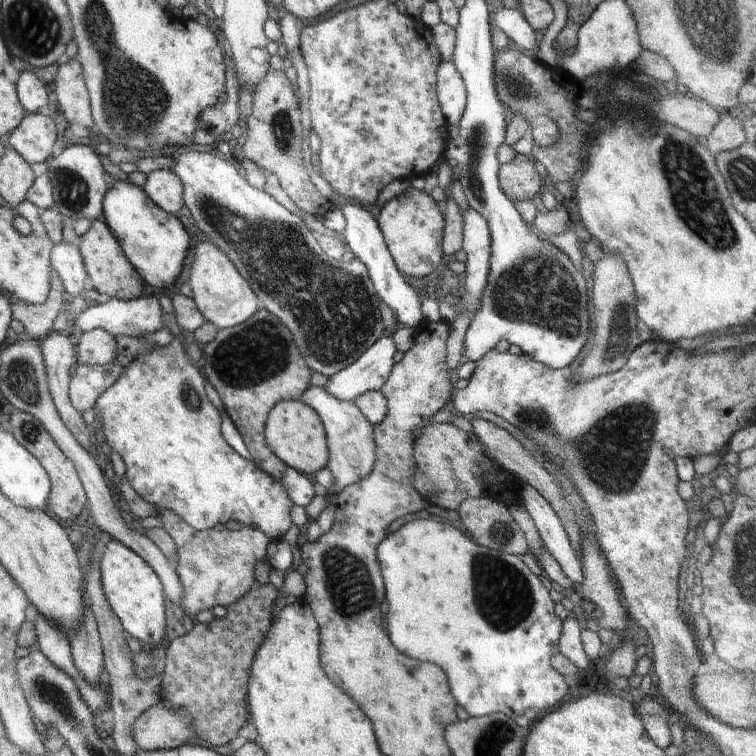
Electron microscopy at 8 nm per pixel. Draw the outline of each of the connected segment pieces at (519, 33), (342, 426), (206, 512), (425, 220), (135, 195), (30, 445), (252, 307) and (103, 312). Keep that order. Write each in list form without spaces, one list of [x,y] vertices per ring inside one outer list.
[[[503,8],[496,12],[494,26],[502,30],[510,40],[512,45],[520,48],[524,52],[538,56],[534,29],[527,23],[520,8]]]
[[[310,384],[302,393],[300,400],[311,406],[318,413],[326,432],[329,448],[327,466],[334,476],[334,484],[332,484],[332,490],[326,494],[327,503],[316,519],[322,533],[325,533],[333,525],[337,509],[337,498],[340,491],[366,478],[374,468],[377,448],[373,424],[354,403],[338,400],[330,396],[322,387],[315,387]]]
[[[181,333],[181,337],[175,337],[170,344],[159,346],[152,350],[148,349],[145,353],[139,354],[137,359],[134,359],[128,366],[123,368],[123,372],[121,372],[118,380],[108,390],[105,390],[95,402],[94,410],[97,411],[99,422],[102,423],[105,440],[114,452],[120,454],[120,458],[124,461],[126,466],[124,476],[130,483],[130,486],[146,502],[154,504],[158,510],[166,509],[175,512],[186,524],[194,527],[197,531],[208,530],[214,528],[216,524],[226,524],[229,520],[236,520],[236,522],[242,522],[244,526],[254,526],[254,528],[260,529],[270,541],[272,539],[282,539],[286,532],[290,530],[290,526],[293,523],[291,517],[291,506],[293,502],[276,479],[254,466],[248,459],[242,458],[242,455],[239,455],[224,440],[222,431],[220,430],[221,415],[208,400],[206,389],[204,389],[205,381],[203,373],[200,372],[201,370],[198,367],[192,364],[193,360],[190,359],[187,348],[188,344],[183,339]]]
[[[411,185],[385,202],[377,221],[386,246],[402,274],[426,276],[438,268],[438,264],[442,262],[445,220],[431,194]]]
[[[130,180],[113,182],[103,200],[102,216],[145,284],[166,288],[178,278],[190,248],[190,235],[179,217],[156,206],[144,189]]]
[[[16,410],[11,412],[9,425],[14,438],[38,459],[38,462],[48,473],[51,489],[47,500],[47,508],[50,508],[54,512],[54,516],[60,518],[60,520],[77,520],[80,516],[83,516],[87,506],[87,496],[80,482],[78,471],[72,460],[58,448],[44,425],[31,414]]]
[[[200,242],[194,250],[194,260],[188,274],[190,284],[198,310],[204,315],[206,321],[214,323],[218,329],[236,326],[248,320],[258,309],[262,302],[251,289],[248,281],[238,272],[236,265],[211,242]]]
[[[154,295],[129,301],[109,299],[107,302],[88,307],[78,314],[78,318],[74,320],[74,323],[77,326],[76,330],[81,330],[82,332],[102,329],[115,337],[118,335],[132,335],[138,338],[140,338],[140,336],[142,336],[142,338],[151,338],[156,330],[164,326],[162,314],[163,312],[162,307],[160,307],[159,299]]]

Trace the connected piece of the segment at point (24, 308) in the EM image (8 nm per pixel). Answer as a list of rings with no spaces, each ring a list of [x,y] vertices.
[[[51,268],[49,292],[42,304],[31,305],[15,300],[8,292],[2,292],[2,294],[5,294],[10,300],[13,318],[24,325],[25,336],[41,342],[52,332],[52,324],[54,324],[60,308],[63,307],[65,288],[60,276]]]

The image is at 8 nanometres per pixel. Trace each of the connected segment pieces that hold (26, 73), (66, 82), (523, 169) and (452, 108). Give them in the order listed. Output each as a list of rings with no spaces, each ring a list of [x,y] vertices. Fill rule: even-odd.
[[[19,68],[18,81],[15,83],[17,95],[25,112],[41,112],[47,108],[45,83],[33,70]]]
[[[70,57],[59,66],[56,78],[52,81],[57,94],[57,104],[60,104],[67,122],[81,124],[84,128],[93,130],[95,122],[80,61],[76,57]]]
[[[520,153],[511,162],[500,165],[499,168],[500,188],[513,202],[536,196],[543,186],[542,180],[536,171],[534,161]]]
[[[442,61],[437,70],[437,97],[448,125],[457,125],[466,108],[467,92],[452,61]]]

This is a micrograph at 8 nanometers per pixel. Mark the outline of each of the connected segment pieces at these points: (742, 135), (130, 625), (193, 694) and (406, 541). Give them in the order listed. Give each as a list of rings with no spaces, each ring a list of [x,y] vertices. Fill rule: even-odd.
[[[722,112],[718,124],[708,134],[706,146],[712,154],[738,148],[747,141],[747,134],[740,119],[730,112]]]
[[[114,539],[102,547],[99,571],[102,590],[114,614],[120,619],[124,632],[137,638],[147,648],[162,644],[165,635],[165,592],[151,565],[138,553]]]
[[[256,580],[239,601],[234,601],[225,608],[224,617],[214,617],[207,623],[196,622],[190,632],[168,643],[160,704],[171,709],[184,709],[193,720],[197,736],[214,746],[241,741],[239,730],[247,723],[249,715],[247,694],[250,669],[256,649],[273,623],[272,606],[278,593],[272,583],[264,584]]]
[[[431,517],[412,520],[404,524],[398,531],[389,534],[378,545],[378,562],[380,562],[380,568],[382,568],[382,576],[384,576],[384,584],[386,584],[386,596],[388,596],[388,604],[390,604],[386,622],[388,622],[388,632],[390,632],[392,644],[402,654],[438,664],[448,676],[452,696],[471,717],[502,713],[514,719],[517,716],[524,715],[524,711],[529,708],[535,709],[542,715],[555,709],[563,702],[564,696],[568,693],[568,684],[564,681],[564,677],[551,665],[553,656],[559,653],[559,638],[563,622],[556,615],[554,611],[555,603],[550,599],[550,593],[540,581],[540,577],[534,575],[518,555],[509,555],[502,551],[480,546],[456,527],[448,523],[442,523],[438,518]]]

